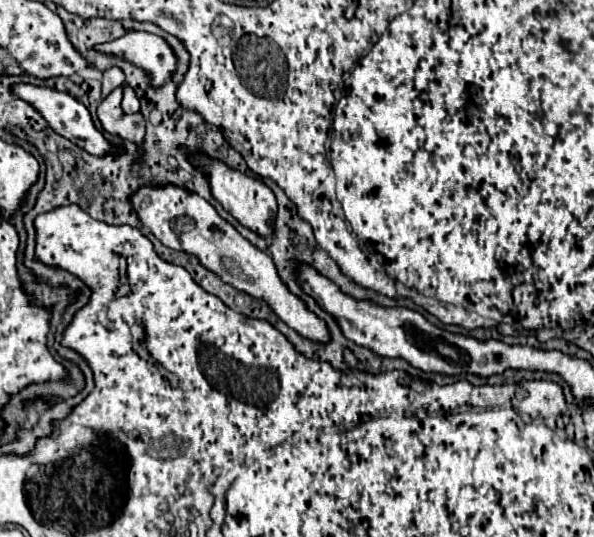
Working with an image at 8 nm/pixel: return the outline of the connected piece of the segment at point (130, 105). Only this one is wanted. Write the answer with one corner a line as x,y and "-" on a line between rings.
127,88
127,92
123,94
123,106
121,106
127,114
133,114
133,112
139,112
139,102
135,98
135,92
131,88

